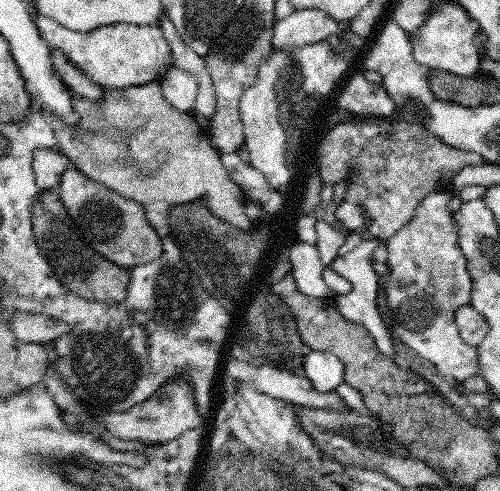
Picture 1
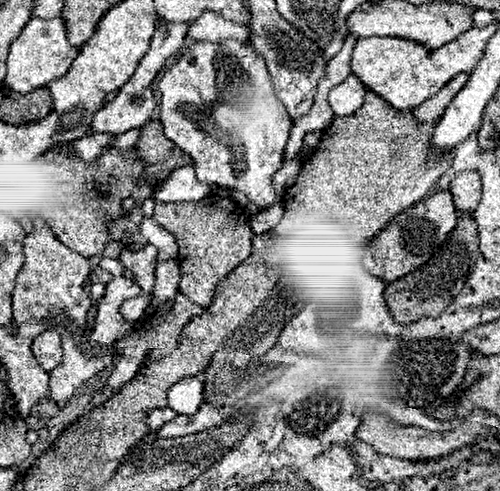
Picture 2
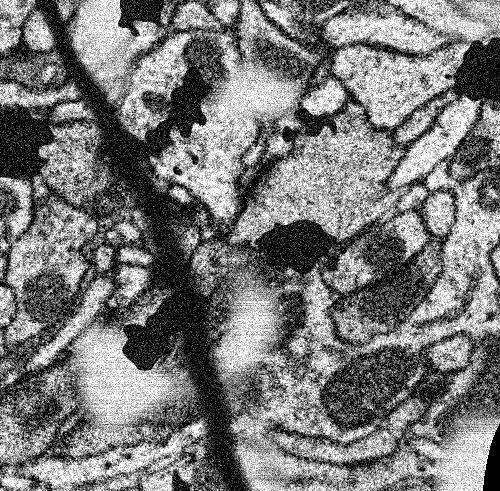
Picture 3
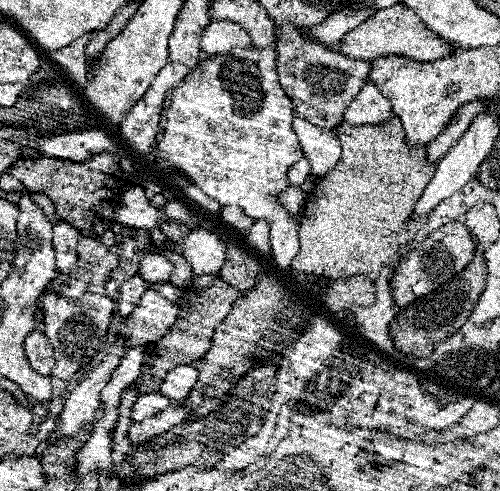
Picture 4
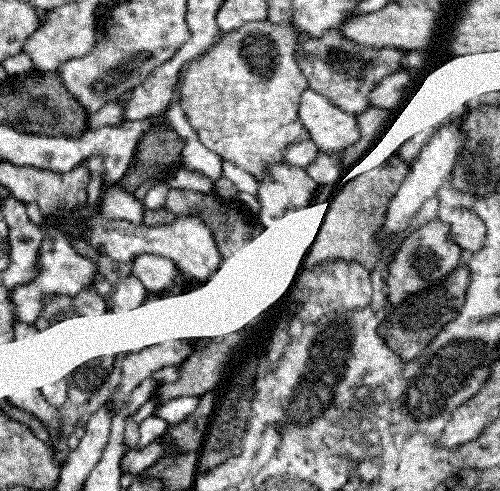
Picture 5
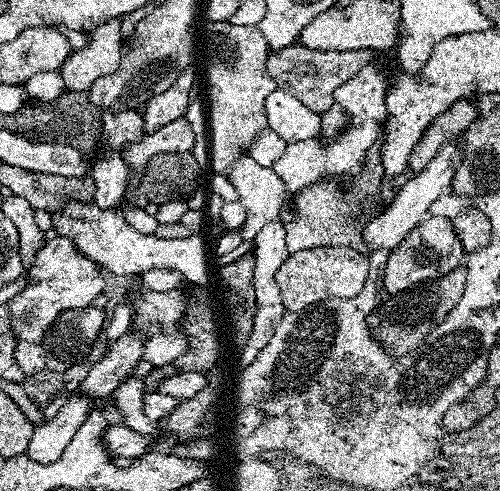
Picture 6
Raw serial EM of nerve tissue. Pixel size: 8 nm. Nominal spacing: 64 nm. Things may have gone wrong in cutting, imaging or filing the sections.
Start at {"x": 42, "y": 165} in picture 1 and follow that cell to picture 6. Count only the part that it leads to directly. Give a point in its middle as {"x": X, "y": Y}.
{"x": 474, "y": 229}

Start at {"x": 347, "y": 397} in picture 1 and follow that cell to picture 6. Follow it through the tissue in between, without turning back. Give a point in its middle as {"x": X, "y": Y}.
{"x": 159, "y": 405}

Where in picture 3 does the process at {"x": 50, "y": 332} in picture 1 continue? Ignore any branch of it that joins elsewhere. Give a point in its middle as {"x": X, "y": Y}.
{"x": 448, "y": 356}

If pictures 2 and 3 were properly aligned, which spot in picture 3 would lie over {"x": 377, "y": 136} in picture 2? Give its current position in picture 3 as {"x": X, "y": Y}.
{"x": 352, "y": 144}

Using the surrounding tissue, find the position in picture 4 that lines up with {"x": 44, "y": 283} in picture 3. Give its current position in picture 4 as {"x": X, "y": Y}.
{"x": 79, "y": 323}

